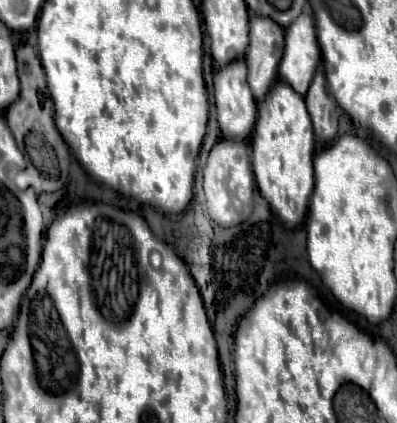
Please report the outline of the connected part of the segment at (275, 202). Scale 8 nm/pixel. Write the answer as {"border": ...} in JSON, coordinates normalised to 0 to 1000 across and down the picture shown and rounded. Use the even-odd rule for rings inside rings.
{"border":[[[698,191],[652,243],[652,277],[632,324],[632,385],[642,433],[657,466],[723,541],[753,532],[773,504],[788,447],[788,305],[763,229],[753,229],[723,196]]]}

